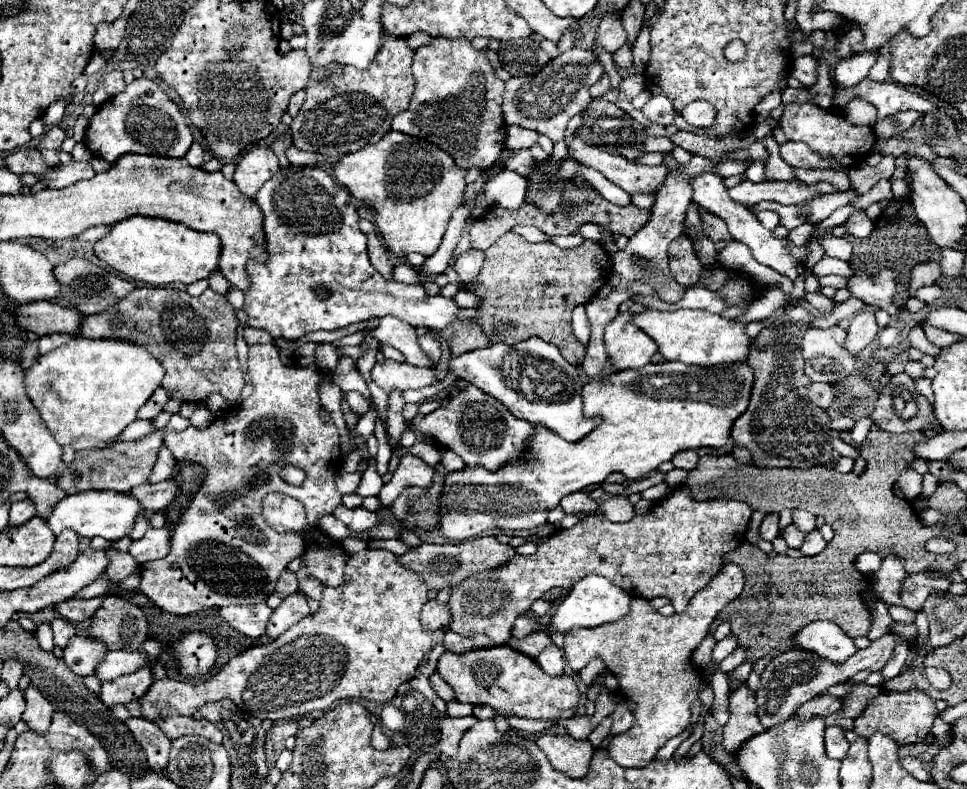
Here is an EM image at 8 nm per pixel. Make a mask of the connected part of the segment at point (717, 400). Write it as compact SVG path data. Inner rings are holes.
M680 362L646 364L640 370L622 370L606 378L594 380L584 386L584 414L602 414L604 422L594 428L586 438L570 444L550 432L548 428L536 426L532 444L528 448L526 460L508 462L498 472L484 472L484 468L464 468L460 472L450 472L444 482L442 492L442 516L440 530L450 540L476 538L486 530L532 530L546 524L548 512L560 504L566 494L584 490L586 486L598 486L608 474L620 472L628 480L646 478L662 462L672 460L680 450L698 448L722 448L728 438L732 424L742 416L750 402L750 392L754 384L754 370L750 364L728 364L728 368L696 368Z

